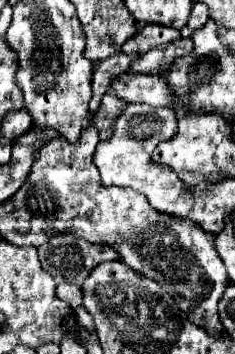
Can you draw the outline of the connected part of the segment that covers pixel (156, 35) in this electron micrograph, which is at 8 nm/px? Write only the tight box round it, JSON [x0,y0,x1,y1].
[119,23,181,55]

